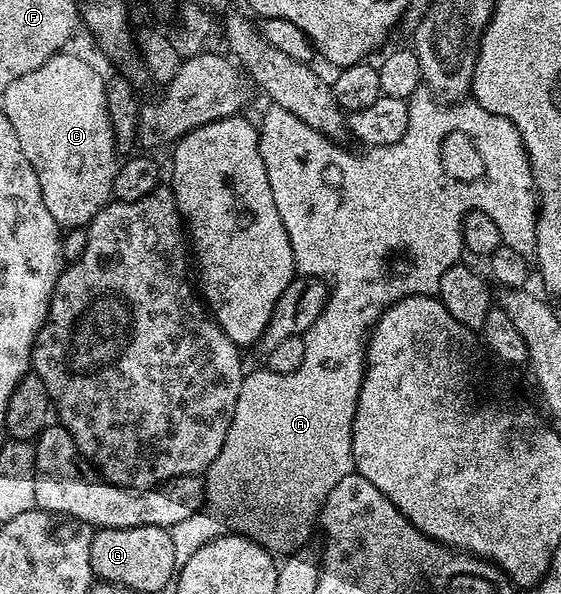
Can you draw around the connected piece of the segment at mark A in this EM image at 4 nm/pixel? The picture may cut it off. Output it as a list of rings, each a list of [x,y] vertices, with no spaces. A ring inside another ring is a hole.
[[[420,90],[409,101],[409,127],[401,142],[393,142],[393,146],[367,148],[364,156],[358,156],[347,148],[342,148],[332,137],[323,136],[313,126],[307,126],[297,118],[297,114],[289,114],[281,106],[271,104],[264,114],[263,121],[258,121],[259,149],[265,162],[265,174],[269,174],[269,190],[273,190],[273,202],[277,202],[277,214],[281,214],[281,222],[289,234],[289,242],[293,250],[296,269],[307,278],[328,278],[329,295],[327,305],[321,310],[317,322],[303,336],[305,342],[305,362],[293,374],[277,374],[260,370],[248,371],[243,377],[241,394],[237,394],[237,406],[233,410],[233,422],[229,422],[229,434],[225,434],[225,446],[221,446],[221,454],[207,469],[205,483],[207,497],[203,509],[193,518],[185,518],[185,522],[177,522],[170,528],[173,538],[173,550],[177,550],[177,561],[182,562],[193,558],[205,542],[216,540],[222,536],[244,536],[257,542],[265,551],[286,558],[302,549],[303,544],[311,536],[311,523],[320,519],[329,497],[335,487],[341,484],[346,476],[352,475],[353,461],[351,459],[351,427],[357,410],[357,398],[363,381],[363,369],[367,366],[367,337],[379,315],[391,304],[397,303],[406,296],[435,296],[439,291],[441,274],[449,270],[449,266],[460,263],[464,255],[463,219],[467,213],[477,211],[489,214],[493,222],[497,222],[497,230],[503,235],[503,242],[510,244],[517,254],[528,258],[535,254],[535,222],[537,219],[537,189],[535,179],[531,177],[531,162],[527,159],[527,151],[523,148],[523,139],[515,129],[515,124],[489,110],[485,110],[474,99],[467,98],[462,102],[440,102],[430,91]]]

